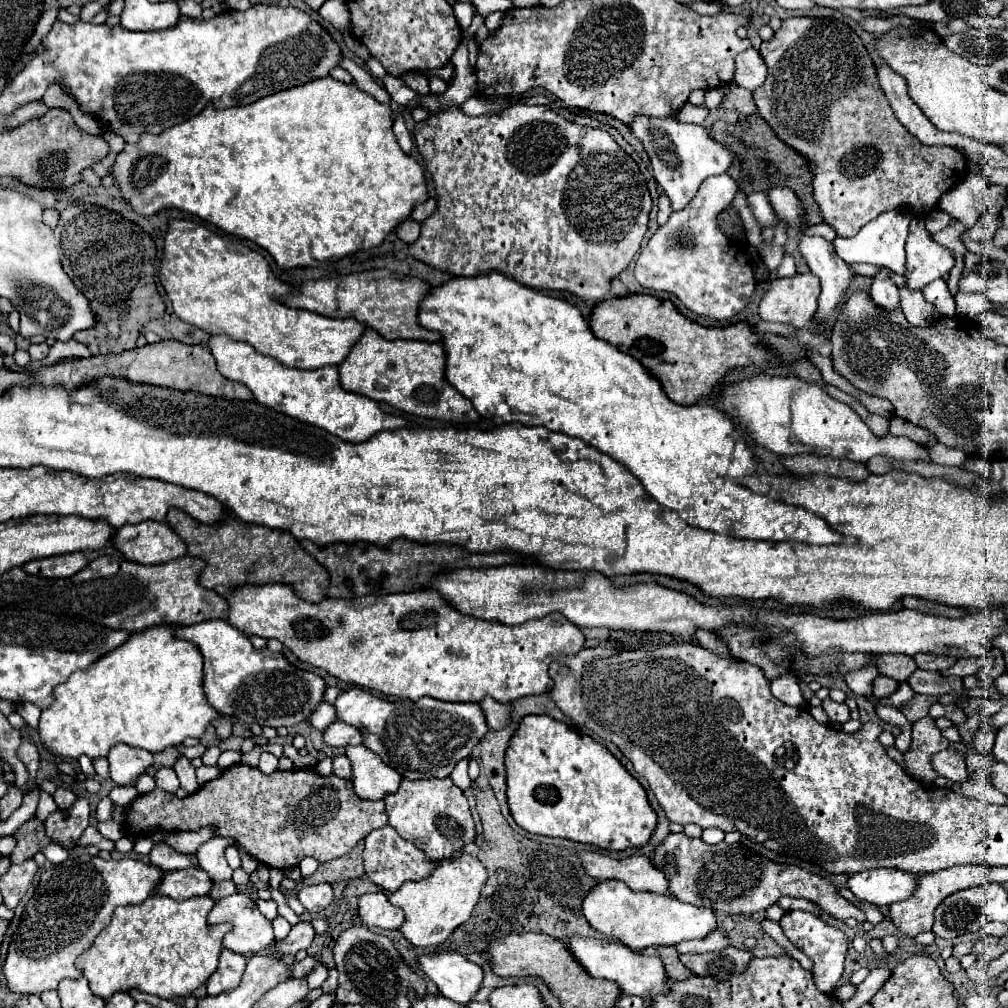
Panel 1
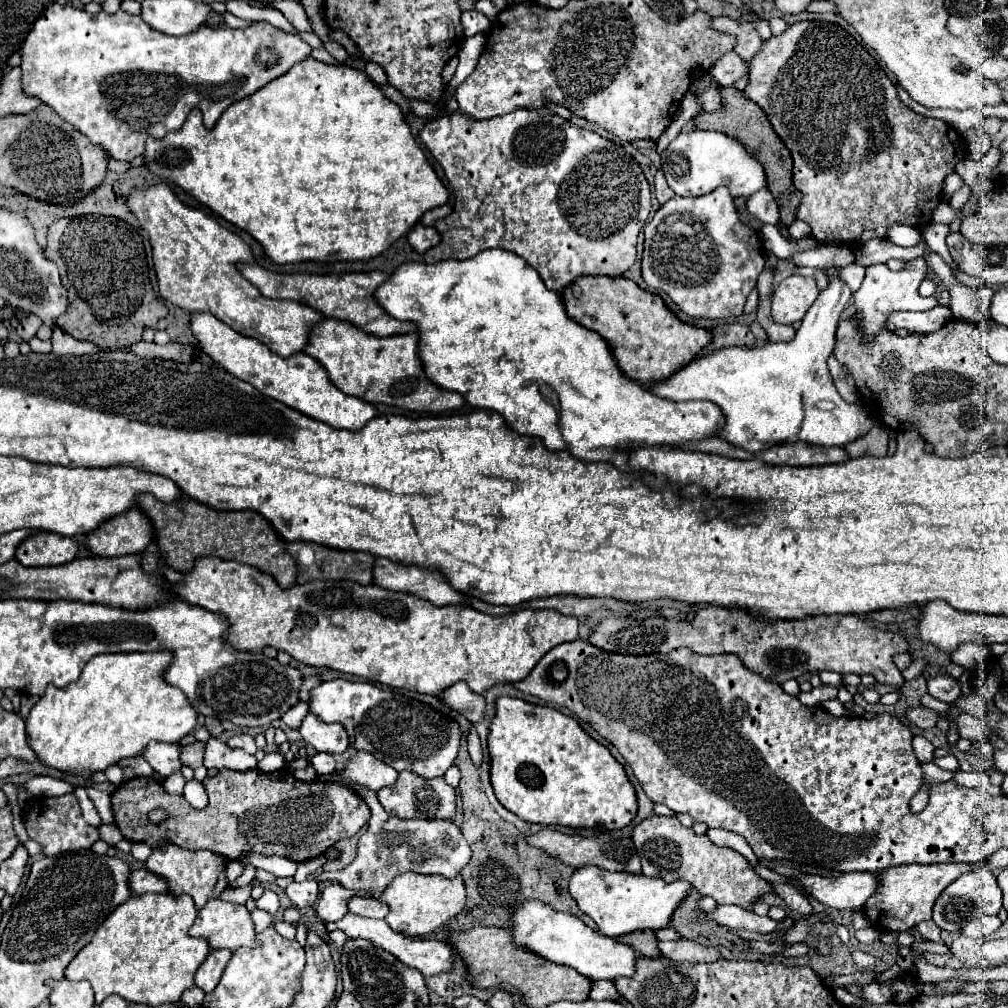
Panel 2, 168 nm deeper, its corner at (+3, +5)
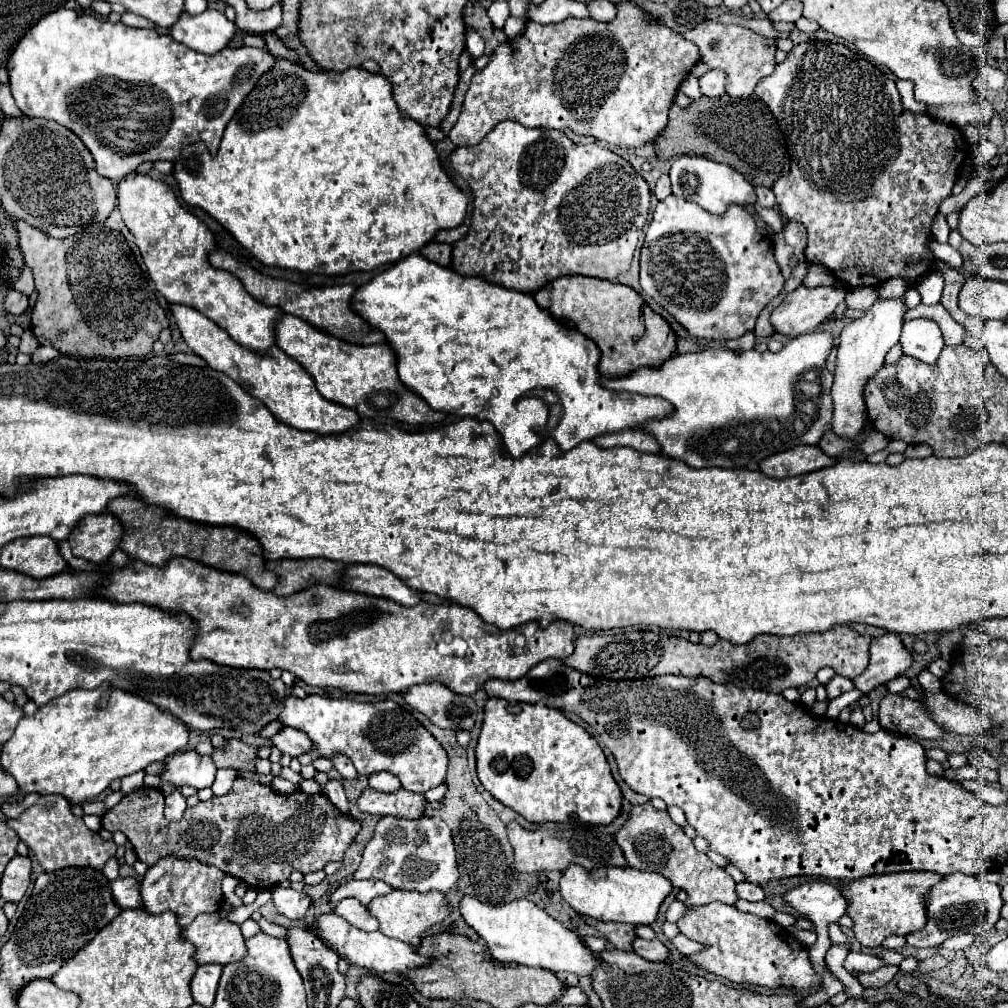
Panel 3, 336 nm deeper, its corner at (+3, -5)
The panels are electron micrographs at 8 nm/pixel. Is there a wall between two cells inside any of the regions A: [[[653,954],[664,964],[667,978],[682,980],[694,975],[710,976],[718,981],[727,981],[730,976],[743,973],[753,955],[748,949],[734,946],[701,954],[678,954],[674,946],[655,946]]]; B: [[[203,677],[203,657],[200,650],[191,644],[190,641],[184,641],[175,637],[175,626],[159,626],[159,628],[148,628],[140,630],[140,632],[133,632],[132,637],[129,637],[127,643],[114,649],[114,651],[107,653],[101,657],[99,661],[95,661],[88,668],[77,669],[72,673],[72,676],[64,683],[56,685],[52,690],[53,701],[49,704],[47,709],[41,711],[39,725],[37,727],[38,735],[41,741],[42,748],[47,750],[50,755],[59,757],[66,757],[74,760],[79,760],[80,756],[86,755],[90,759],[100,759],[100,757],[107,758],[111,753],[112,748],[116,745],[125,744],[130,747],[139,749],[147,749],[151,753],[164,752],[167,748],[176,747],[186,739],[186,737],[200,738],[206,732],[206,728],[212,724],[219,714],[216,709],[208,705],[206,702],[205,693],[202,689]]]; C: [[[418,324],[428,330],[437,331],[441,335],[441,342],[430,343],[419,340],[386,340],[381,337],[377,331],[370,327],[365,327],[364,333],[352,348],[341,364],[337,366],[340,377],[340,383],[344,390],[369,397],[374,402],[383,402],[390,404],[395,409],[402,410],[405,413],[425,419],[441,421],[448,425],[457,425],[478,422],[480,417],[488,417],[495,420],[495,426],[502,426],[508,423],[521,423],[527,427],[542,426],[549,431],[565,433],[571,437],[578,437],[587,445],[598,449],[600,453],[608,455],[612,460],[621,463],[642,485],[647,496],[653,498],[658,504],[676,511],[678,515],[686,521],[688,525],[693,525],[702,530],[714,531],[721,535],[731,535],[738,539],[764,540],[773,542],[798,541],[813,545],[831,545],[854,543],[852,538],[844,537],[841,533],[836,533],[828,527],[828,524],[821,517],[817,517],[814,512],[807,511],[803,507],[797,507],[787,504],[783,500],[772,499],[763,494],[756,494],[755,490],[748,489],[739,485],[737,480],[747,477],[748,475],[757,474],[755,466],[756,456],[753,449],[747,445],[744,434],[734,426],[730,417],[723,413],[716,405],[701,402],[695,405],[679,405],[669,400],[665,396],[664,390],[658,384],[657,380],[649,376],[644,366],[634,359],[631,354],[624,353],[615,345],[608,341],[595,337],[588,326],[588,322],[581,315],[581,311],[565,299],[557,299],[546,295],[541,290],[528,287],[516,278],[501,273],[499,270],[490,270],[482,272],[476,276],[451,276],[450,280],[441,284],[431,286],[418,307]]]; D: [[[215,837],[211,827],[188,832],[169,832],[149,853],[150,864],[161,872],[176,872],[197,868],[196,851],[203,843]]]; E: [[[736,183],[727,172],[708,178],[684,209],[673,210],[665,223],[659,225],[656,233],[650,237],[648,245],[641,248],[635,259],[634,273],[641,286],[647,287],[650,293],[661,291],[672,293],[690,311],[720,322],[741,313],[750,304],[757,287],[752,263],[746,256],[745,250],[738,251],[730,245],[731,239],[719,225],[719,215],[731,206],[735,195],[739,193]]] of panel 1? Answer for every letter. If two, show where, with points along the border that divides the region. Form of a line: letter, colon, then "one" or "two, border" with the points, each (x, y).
A: two, border (680, 954), (678, 957), (680, 963), (693, 973)
B: one
C: two, border (441, 342), (445, 353), (443, 375), (470, 401), (480, 416)
D: two, border (159, 841), (171, 846), (176, 851), (194, 854)
E: one

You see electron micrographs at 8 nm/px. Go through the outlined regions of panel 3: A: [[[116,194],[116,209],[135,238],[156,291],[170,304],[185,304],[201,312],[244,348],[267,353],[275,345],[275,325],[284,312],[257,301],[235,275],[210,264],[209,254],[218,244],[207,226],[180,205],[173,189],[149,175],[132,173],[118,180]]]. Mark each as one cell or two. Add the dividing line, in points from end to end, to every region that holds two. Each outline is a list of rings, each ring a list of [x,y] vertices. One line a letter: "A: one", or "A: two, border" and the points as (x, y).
A: one

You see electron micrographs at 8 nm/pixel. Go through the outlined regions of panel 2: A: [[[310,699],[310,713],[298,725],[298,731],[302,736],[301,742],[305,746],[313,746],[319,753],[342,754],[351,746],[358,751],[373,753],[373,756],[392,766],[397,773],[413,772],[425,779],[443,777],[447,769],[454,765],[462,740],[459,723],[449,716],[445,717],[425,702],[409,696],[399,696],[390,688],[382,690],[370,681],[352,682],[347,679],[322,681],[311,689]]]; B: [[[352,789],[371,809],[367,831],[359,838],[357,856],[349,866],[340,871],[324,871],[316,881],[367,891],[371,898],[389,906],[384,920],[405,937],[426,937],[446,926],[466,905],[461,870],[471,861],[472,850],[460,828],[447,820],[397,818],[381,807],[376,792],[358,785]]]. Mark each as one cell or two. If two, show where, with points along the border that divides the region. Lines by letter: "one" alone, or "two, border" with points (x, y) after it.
A: two, border (310, 713), (315, 714), (324, 722), (338, 722), (347, 732), (350, 745)
B: two, border (460, 873), (453, 877), (436, 873), (401, 873), (384, 888), (380, 899)

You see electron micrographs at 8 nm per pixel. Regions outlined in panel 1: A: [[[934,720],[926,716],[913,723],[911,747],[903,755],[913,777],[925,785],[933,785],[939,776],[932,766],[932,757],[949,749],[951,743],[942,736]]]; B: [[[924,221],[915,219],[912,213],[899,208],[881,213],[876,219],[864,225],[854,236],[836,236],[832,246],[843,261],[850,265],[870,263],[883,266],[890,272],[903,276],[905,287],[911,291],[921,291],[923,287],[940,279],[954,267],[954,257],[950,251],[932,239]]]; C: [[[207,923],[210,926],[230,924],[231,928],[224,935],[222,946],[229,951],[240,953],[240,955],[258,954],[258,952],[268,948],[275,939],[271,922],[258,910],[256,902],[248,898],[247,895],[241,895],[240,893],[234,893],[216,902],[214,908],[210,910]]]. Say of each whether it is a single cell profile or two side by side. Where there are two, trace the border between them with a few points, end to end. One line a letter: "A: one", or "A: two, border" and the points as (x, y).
A: one
B: two, border (913, 218), (908, 225), (903, 275)
C: one

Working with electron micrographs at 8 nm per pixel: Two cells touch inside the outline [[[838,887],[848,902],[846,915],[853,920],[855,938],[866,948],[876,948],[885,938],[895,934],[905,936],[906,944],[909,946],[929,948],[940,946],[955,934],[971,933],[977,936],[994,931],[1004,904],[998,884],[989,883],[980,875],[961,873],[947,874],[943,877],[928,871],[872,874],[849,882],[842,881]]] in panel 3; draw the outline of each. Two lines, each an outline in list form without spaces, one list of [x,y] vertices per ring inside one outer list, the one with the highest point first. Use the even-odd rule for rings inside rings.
[[[912,871],[872,874],[849,882],[842,881],[838,887],[848,902],[846,915],[853,920],[855,938],[866,948],[876,948],[891,935],[907,937],[921,930],[927,922],[927,892],[941,877],[934,872]]]
[[[947,874],[931,887],[926,895],[927,922],[921,930],[906,937],[906,944],[915,948],[938,947],[955,934],[975,934],[994,931],[1000,919],[1003,900],[998,884],[992,884],[980,875]]]

